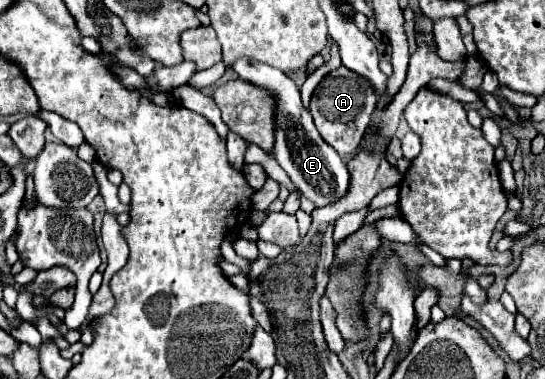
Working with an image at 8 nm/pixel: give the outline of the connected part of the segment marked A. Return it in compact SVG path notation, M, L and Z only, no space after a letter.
M342 67L342 75L338 75L338 71L332 71L330 75L326 75L322 79L322 83L318 85L318 89L312 95L310 113L314 117L316 129L324 137L324 141L328 145L332 145L342 157L348 157L360 145L364 131L370 125L370 115L376 109L376 101L378 101L378 97L374 93L372 85L364 77Z

